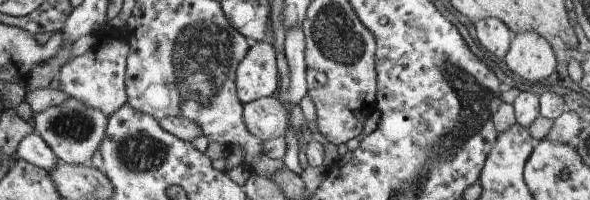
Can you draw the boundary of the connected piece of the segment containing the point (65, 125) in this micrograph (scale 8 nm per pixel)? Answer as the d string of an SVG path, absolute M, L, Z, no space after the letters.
M69 97L58 107L50 107L42 113L33 114L31 122L34 130L54 151L60 163L84 165L90 163L92 155L106 137L107 119L108 116L103 111L92 109L86 103Z

